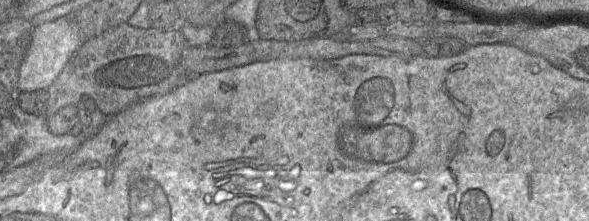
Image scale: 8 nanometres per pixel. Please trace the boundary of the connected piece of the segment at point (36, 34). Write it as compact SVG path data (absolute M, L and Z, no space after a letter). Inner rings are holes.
M68 16L35 26L20 68L17 92L48 89L82 44L82 32Z

